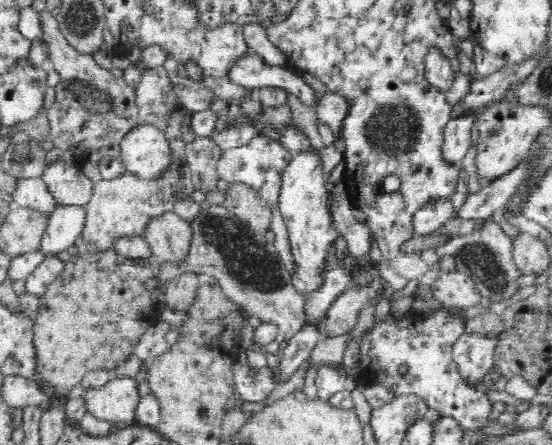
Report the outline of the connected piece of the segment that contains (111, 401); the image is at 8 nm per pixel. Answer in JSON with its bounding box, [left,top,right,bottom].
[80,379,139,426]

